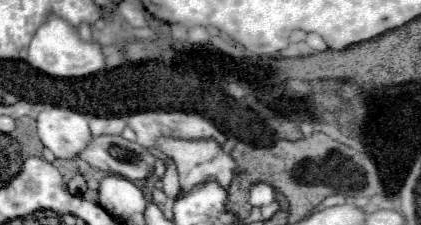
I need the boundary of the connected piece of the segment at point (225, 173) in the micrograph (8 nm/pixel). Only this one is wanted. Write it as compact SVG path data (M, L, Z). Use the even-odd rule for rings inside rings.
M159 138L157 140L157 150L173 158L179 170L179 180L181 180L181 190L187 192L187 188L195 186L199 180L207 180L207 176L215 176L223 188L229 188L233 174L235 174L235 160L231 158L229 152L223 150L223 146L213 140L213 138L199 138L199 140L183 140L183 138Z

